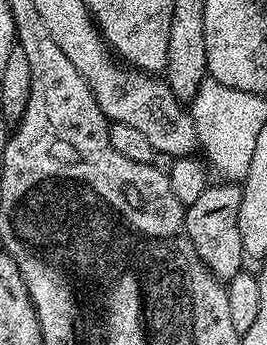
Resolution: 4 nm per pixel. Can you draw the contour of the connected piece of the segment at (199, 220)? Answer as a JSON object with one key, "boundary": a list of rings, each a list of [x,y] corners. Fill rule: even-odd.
{"boundary":[[[218,181],[205,187],[203,196],[195,200],[195,204],[185,207],[185,227],[187,236],[201,258],[201,263],[222,280],[236,276],[246,265],[247,255],[243,248],[243,240],[239,236],[239,204],[241,203],[241,186]]]}

